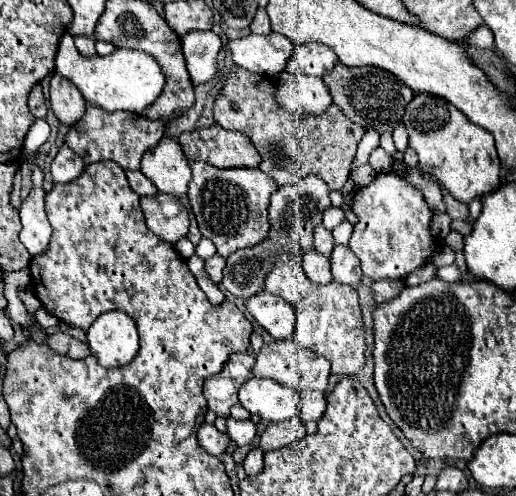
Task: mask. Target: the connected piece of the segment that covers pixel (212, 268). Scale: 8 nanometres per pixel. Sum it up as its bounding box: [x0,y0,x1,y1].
[204,254,224,286]

